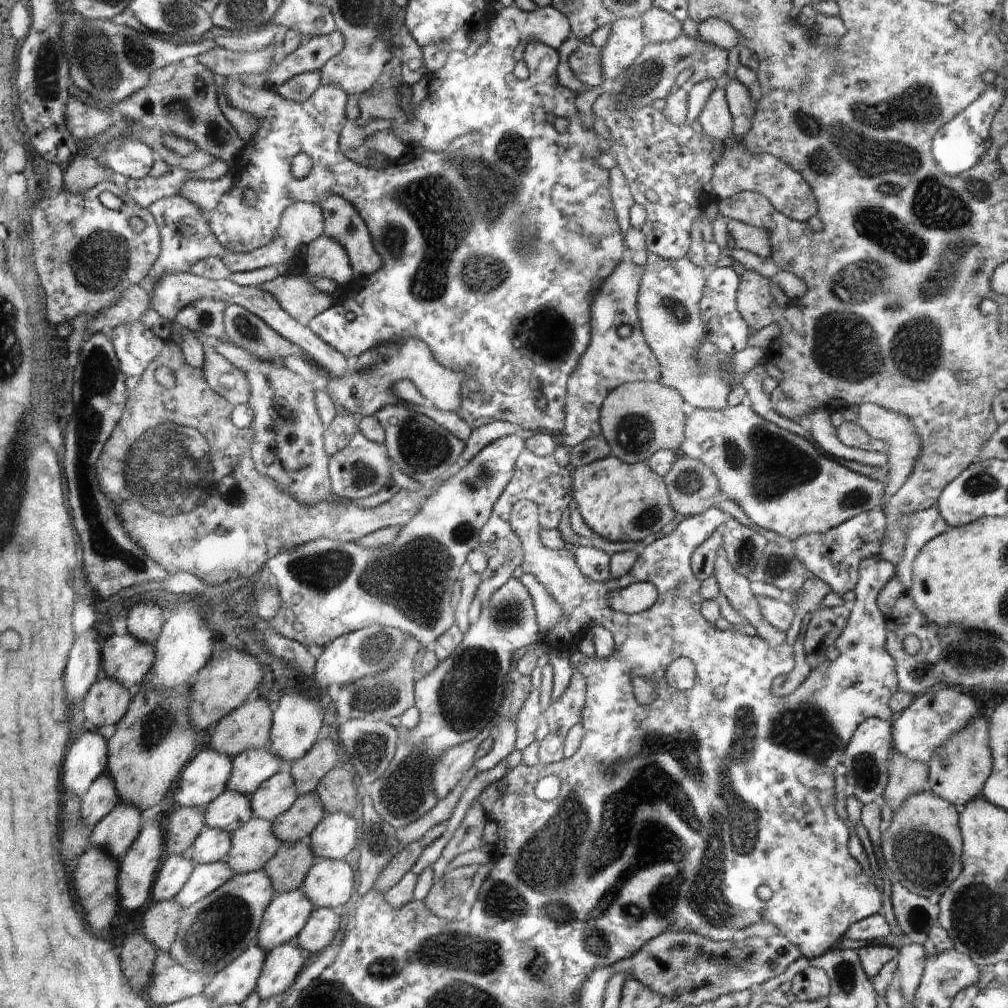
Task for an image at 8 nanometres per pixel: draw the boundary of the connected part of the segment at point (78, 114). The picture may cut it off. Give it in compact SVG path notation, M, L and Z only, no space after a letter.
M72 98L72 106L68 110L68 126L72 126L76 138L94 138L96 132L108 130L108 124L112 124L112 114Z

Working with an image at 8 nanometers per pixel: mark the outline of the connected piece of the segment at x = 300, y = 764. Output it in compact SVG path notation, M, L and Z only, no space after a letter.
M327 737L317 742L306 757L286 767L294 781L297 796L316 792L320 779L340 762L342 760L332 740Z

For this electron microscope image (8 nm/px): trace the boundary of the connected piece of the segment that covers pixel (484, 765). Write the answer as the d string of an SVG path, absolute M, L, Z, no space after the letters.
M508 717L499 718L493 734L492 748L485 756L475 760L470 776L482 774L482 772L494 768L501 760L505 760L515 750L516 731L516 721L510 720Z

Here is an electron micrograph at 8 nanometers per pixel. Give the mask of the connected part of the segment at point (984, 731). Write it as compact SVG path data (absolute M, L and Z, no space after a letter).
M976 715L963 729L955 732L944 746L940 746L936 754L932 754L927 765L930 767L930 776L927 778L930 791L948 802L956 803L958 808L982 795L984 783L990 776L993 765L989 719Z

